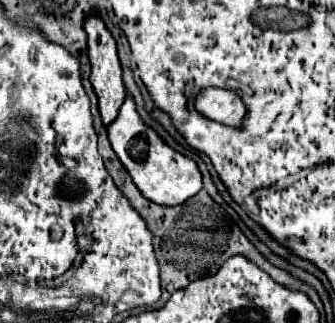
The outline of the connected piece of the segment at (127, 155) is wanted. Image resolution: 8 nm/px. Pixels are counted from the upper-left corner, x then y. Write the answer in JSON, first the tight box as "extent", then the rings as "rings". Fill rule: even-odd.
{"extent":[108,94,202,206],"rings":[[[126,94],[126,100],[114,118],[114,122],[108,126],[108,138],[112,144],[112,150],[128,170],[128,174],[134,178],[134,184],[140,188],[140,192],[164,206],[176,206],[192,198],[202,188],[202,174],[198,170],[198,164],[170,148],[154,128],[150,128],[138,114],[132,94]]]}

